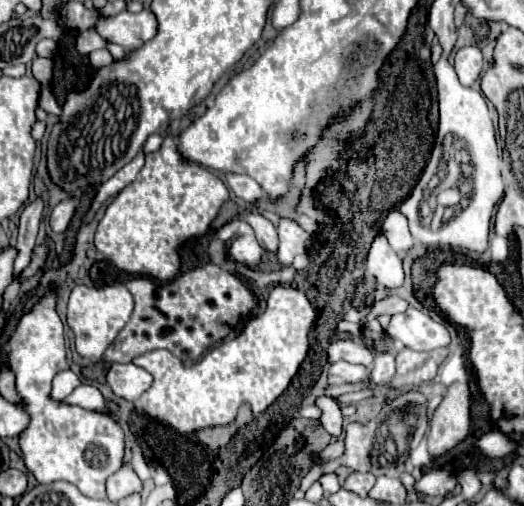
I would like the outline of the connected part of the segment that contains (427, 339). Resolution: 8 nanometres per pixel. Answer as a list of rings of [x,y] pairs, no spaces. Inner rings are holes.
[[[412,306],[406,312],[392,316],[386,332],[412,350],[434,350],[448,346],[450,342],[450,334],[442,324]]]

